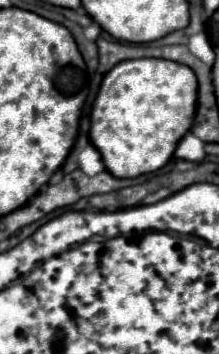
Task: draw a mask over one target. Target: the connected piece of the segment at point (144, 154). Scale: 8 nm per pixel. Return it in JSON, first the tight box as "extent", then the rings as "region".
{"extent":[89,59,197,177],"region":[[[167,59],[121,61],[101,81],[91,111],[89,139],[99,149],[109,173],[139,177],[161,169],[171,159],[179,139],[191,129],[195,109],[197,77],[187,65]]]}

